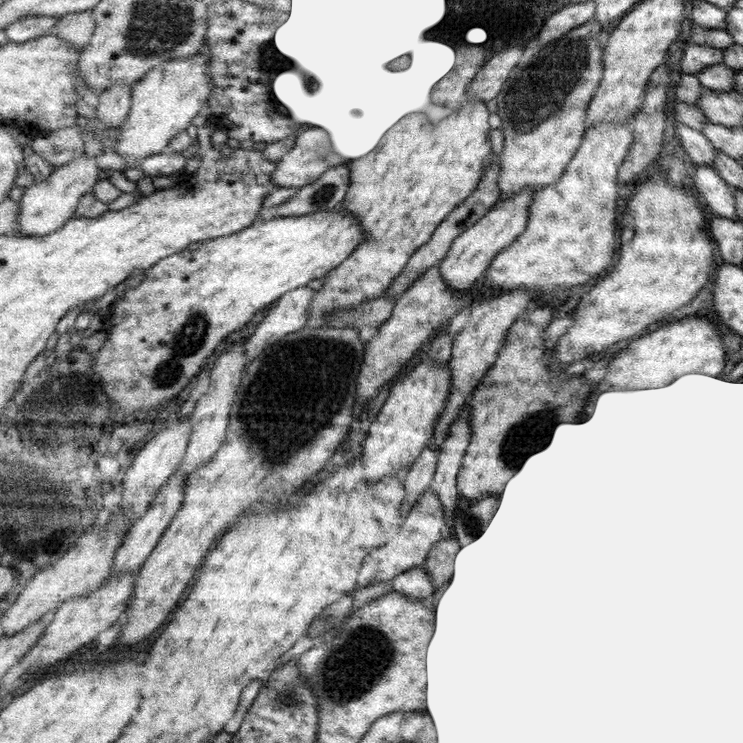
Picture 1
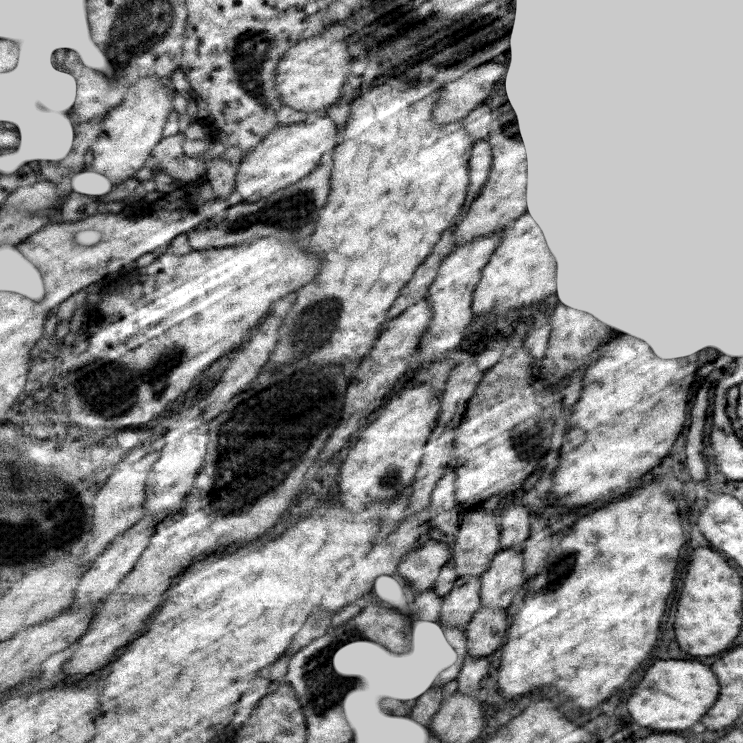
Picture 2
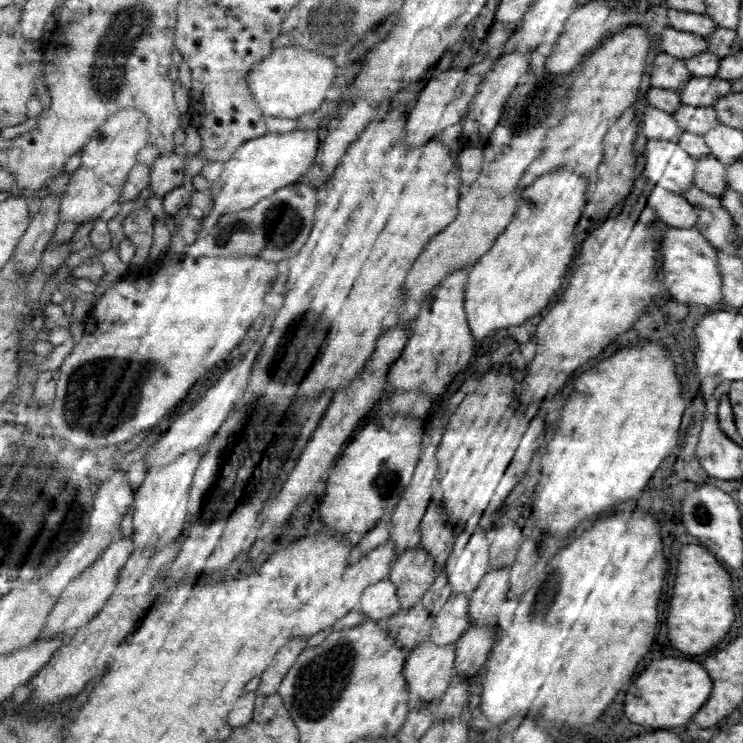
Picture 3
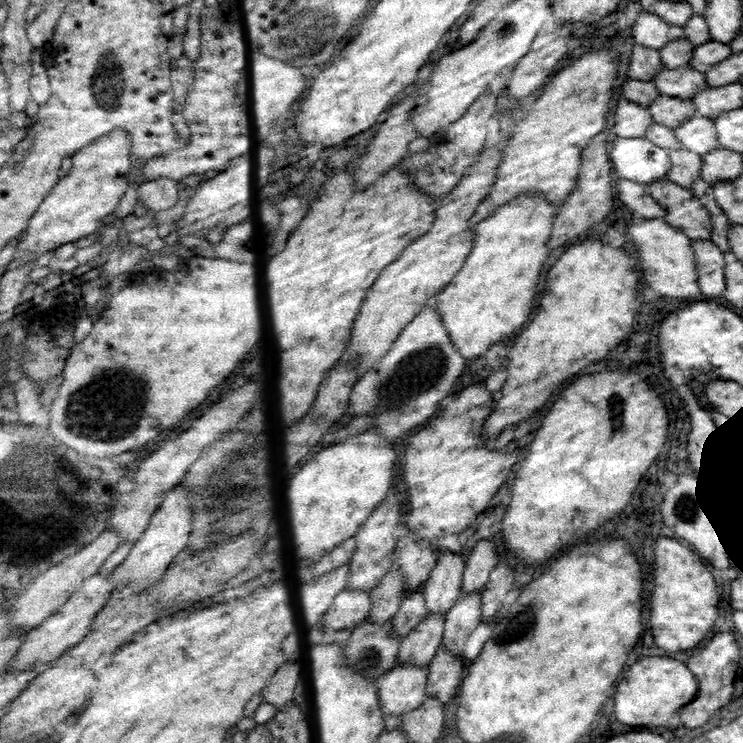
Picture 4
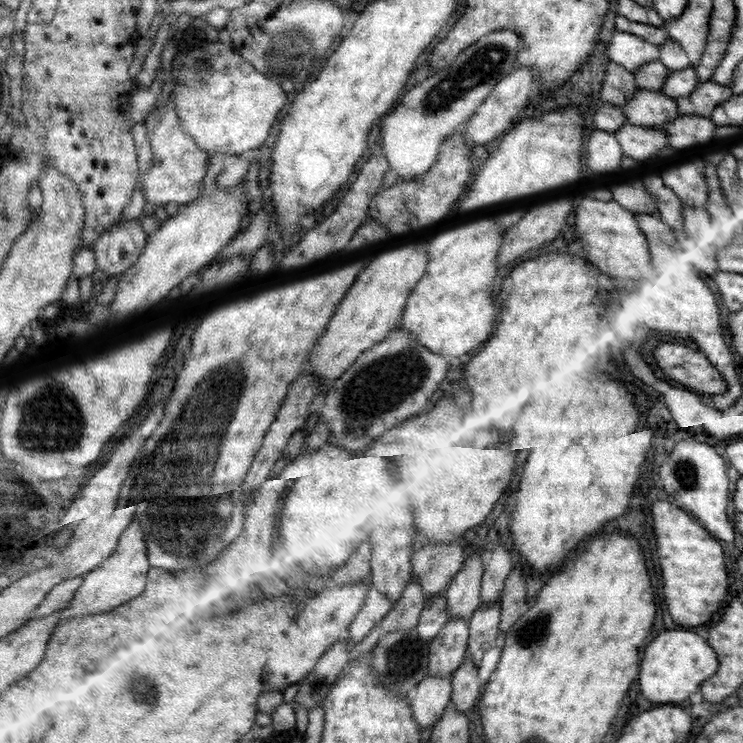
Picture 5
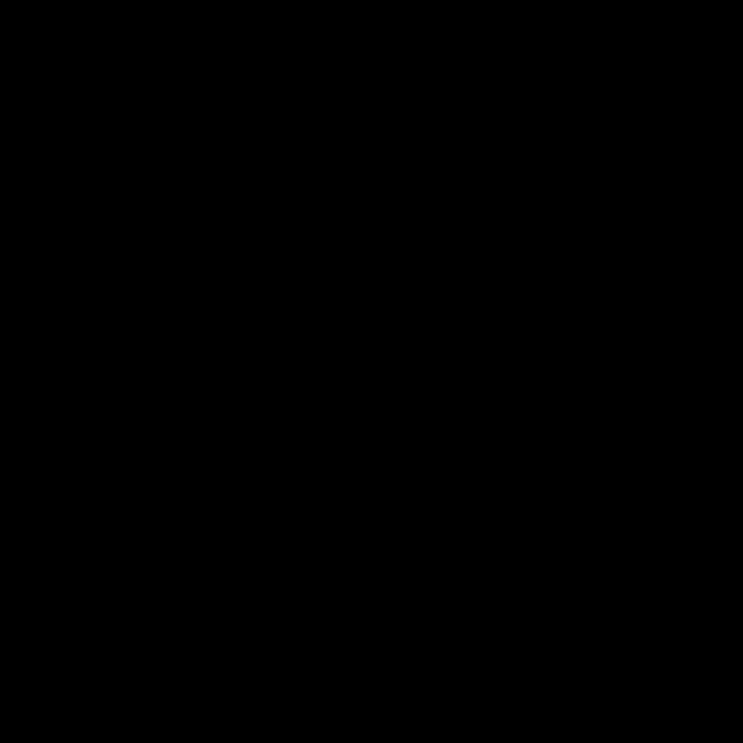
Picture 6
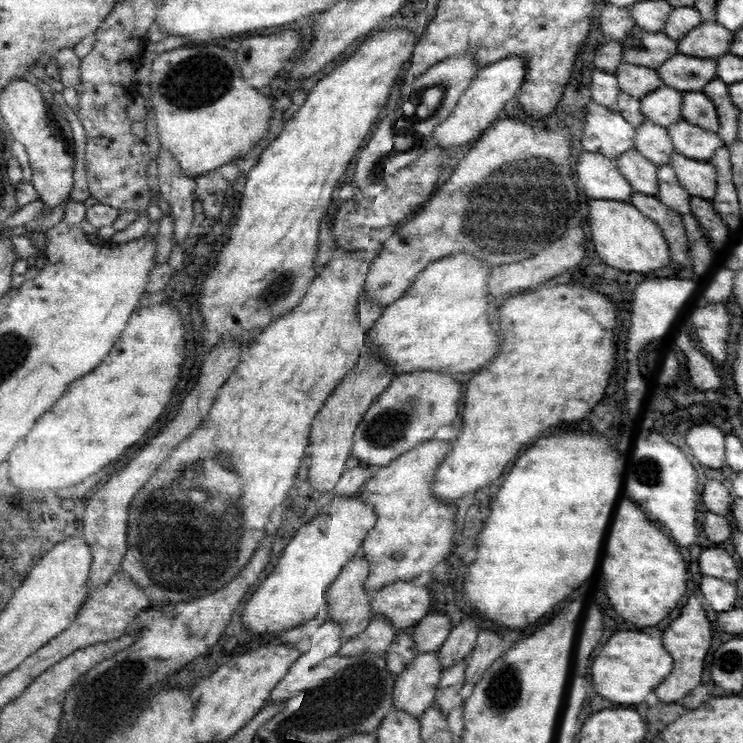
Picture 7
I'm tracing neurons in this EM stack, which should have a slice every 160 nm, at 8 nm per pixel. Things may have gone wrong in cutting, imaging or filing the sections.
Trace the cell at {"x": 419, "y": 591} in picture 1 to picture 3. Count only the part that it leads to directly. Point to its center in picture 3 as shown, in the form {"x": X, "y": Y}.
{"x": 379, "y": 602}

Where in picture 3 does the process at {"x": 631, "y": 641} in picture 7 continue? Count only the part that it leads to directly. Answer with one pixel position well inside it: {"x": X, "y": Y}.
{"x": 672, "y": 690}

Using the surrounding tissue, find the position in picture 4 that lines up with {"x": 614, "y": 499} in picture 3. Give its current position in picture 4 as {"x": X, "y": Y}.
{"x": 606, "y": 500}

